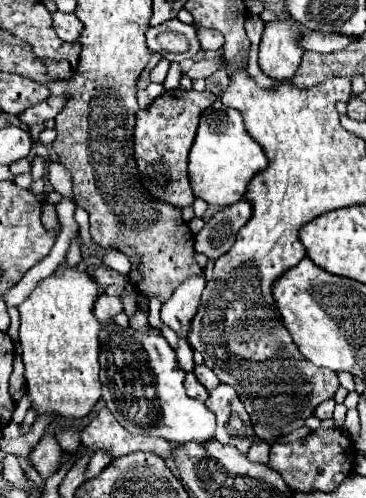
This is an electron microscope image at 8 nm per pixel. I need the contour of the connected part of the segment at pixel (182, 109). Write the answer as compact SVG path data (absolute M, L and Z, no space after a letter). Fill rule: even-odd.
M172 89L154 99L154 103L138 111L136 115L136 131L134 131L134 151L136 163L140 169L140 177L148 193L160 201L166 201L174 207L186 207L194 203L194 193L188 181L188 151L194 143L196 127L204 109L208 109L216 101L212 91L184 91Z

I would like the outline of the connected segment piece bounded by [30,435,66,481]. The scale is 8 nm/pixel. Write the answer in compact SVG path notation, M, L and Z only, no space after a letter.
M44 435L42 441L36 445L36 449L32 451L30 461L32 461L34 469L40 473L42 481L46 481L52 473L56 473L60 469L64 455L66 455L66 451L62 451L58 447L56 439L50 435Z

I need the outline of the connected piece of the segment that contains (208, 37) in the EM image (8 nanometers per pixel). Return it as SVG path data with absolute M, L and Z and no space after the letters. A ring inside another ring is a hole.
M198 29L198 37L200 37L200 43L202 43L202 49L218 51L224 43L224 35L218 33L218 31L212 31L212 29Z

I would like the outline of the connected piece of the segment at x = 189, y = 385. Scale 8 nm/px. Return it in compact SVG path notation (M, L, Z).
M194 373L186 375L184 387L186 387L186 395L190 395L192 399L202 399L202 401L208 399L208 391L202 387L202 383L198 383L198 379L194 377Z

